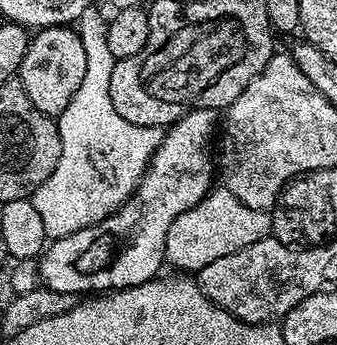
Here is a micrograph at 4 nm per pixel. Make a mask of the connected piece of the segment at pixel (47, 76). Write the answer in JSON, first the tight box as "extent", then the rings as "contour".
{"extent":[19,25,87,118],"contour":[[[49,25],[30,36],[27,55],[23,55],[19,70],[19,80],[31,103],[35,103],[39,111],[56,118],[65,110],[67,103],[71,103],[71,95],[79,91],[83,71],[87,71],[87,51],[83,51],[80,32],[67,25]]]}

